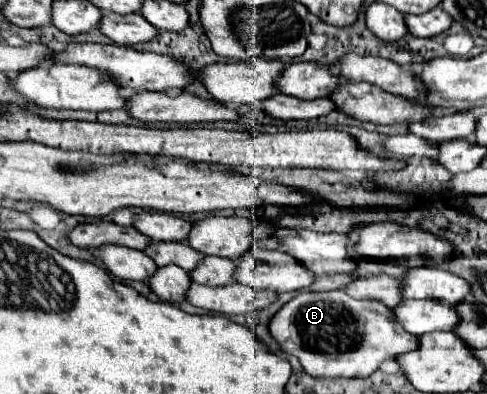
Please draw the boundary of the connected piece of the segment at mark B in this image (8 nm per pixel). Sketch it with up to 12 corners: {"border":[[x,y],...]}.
{"border":[[300,292],[272,316],[314,378],[366,378],[418,348],[390,308]]}

